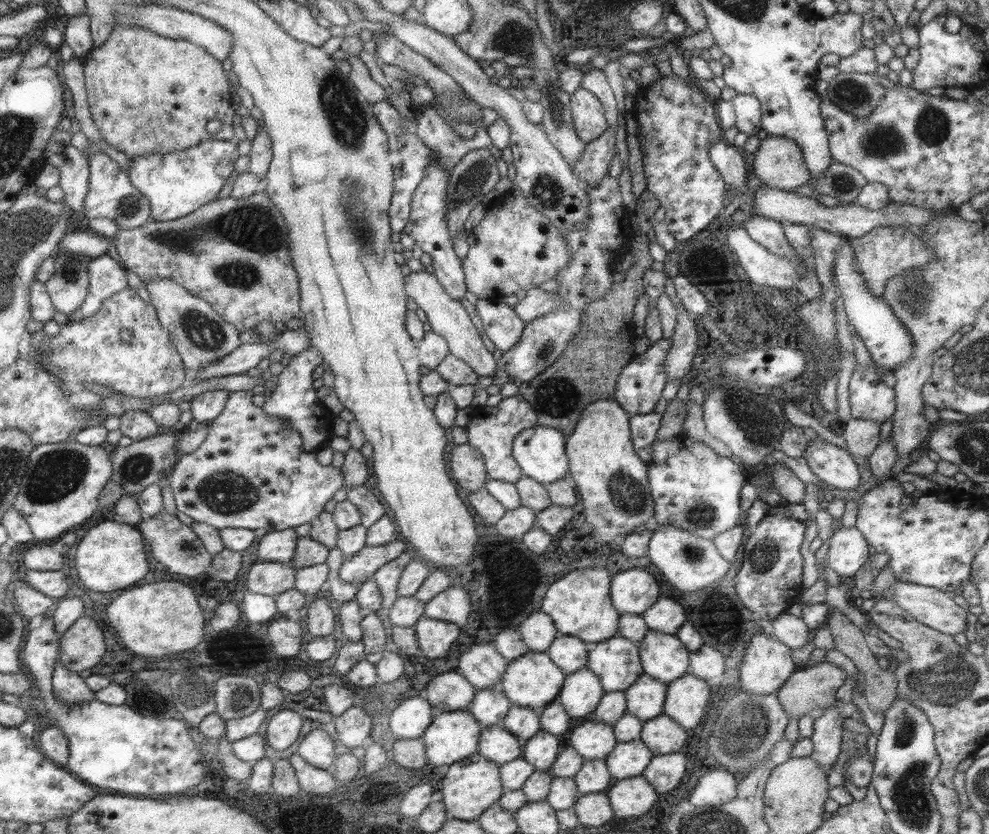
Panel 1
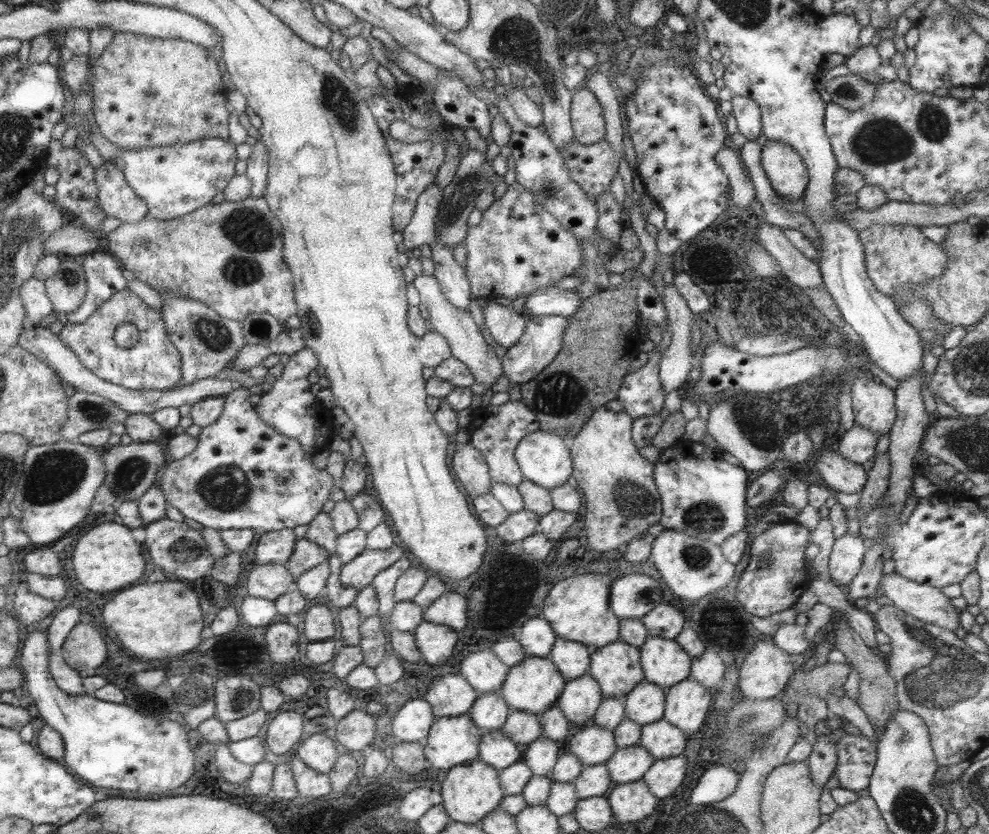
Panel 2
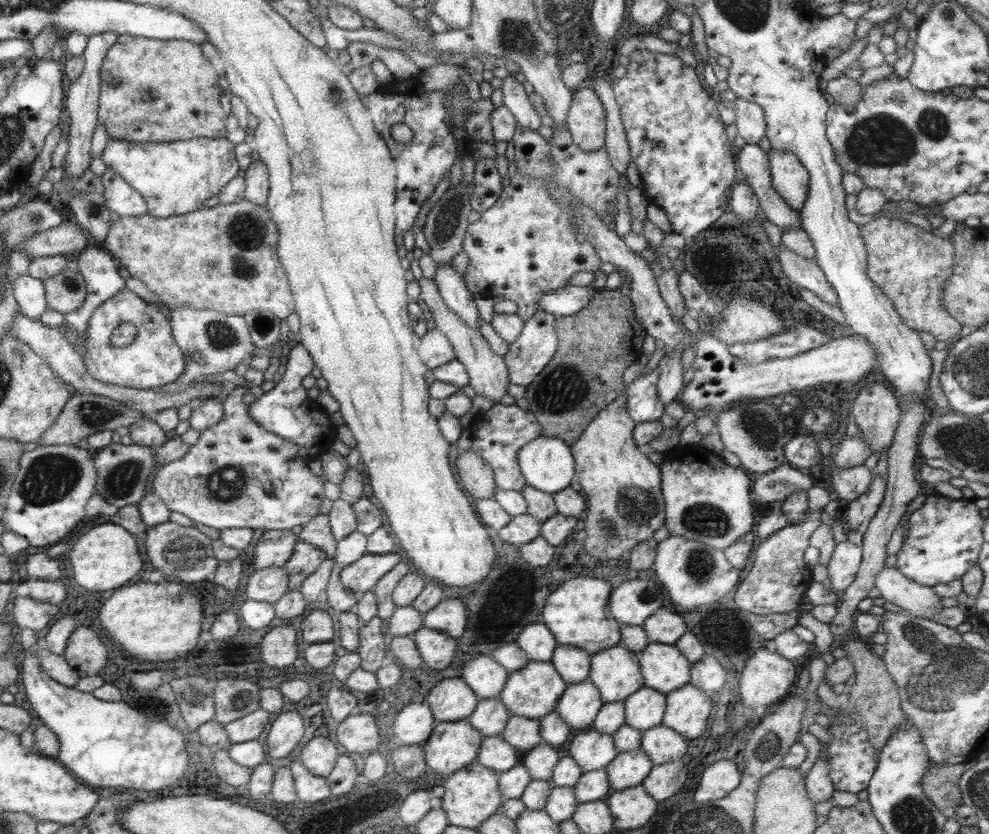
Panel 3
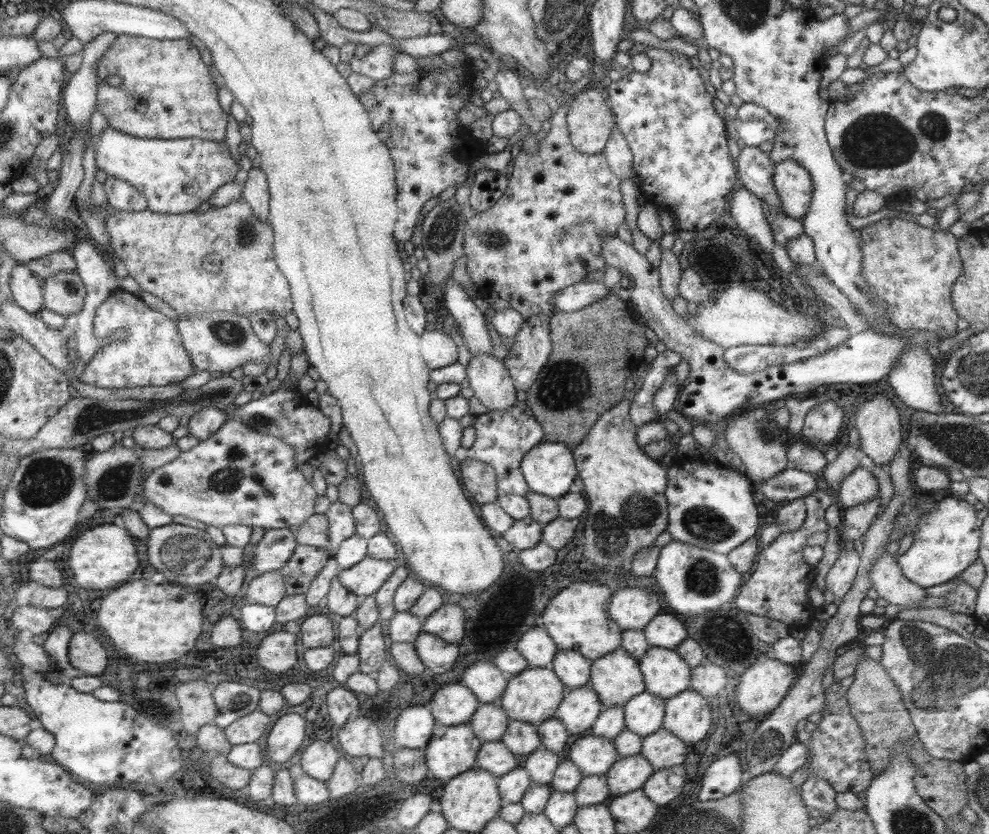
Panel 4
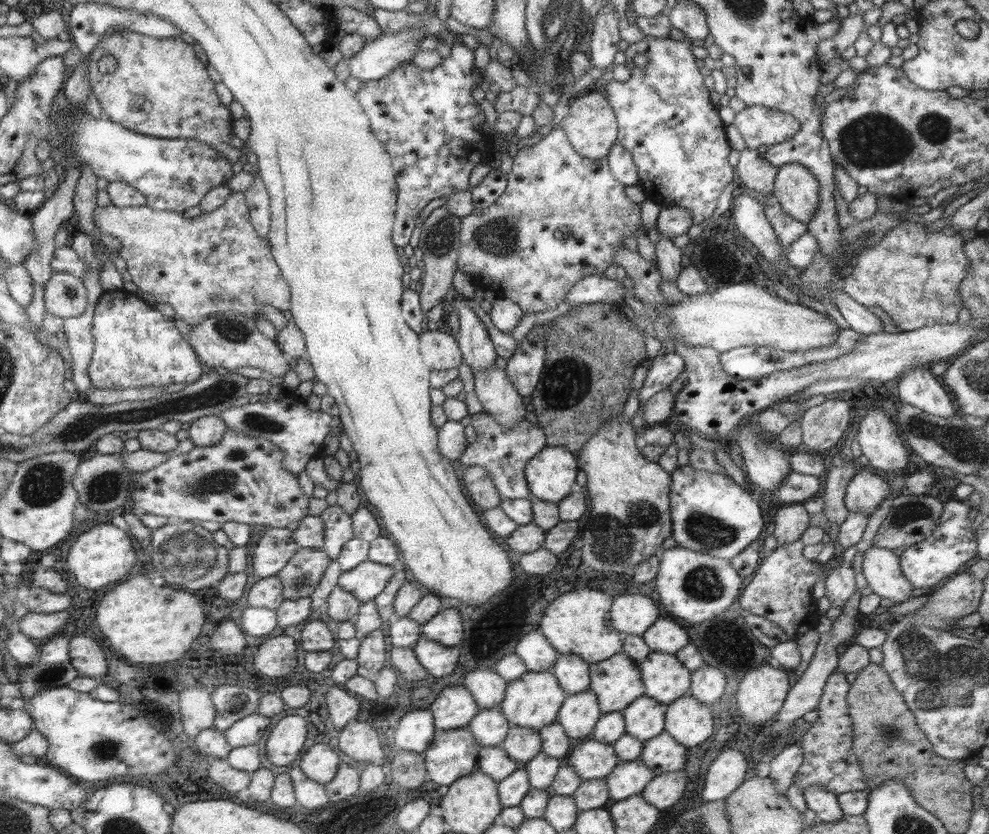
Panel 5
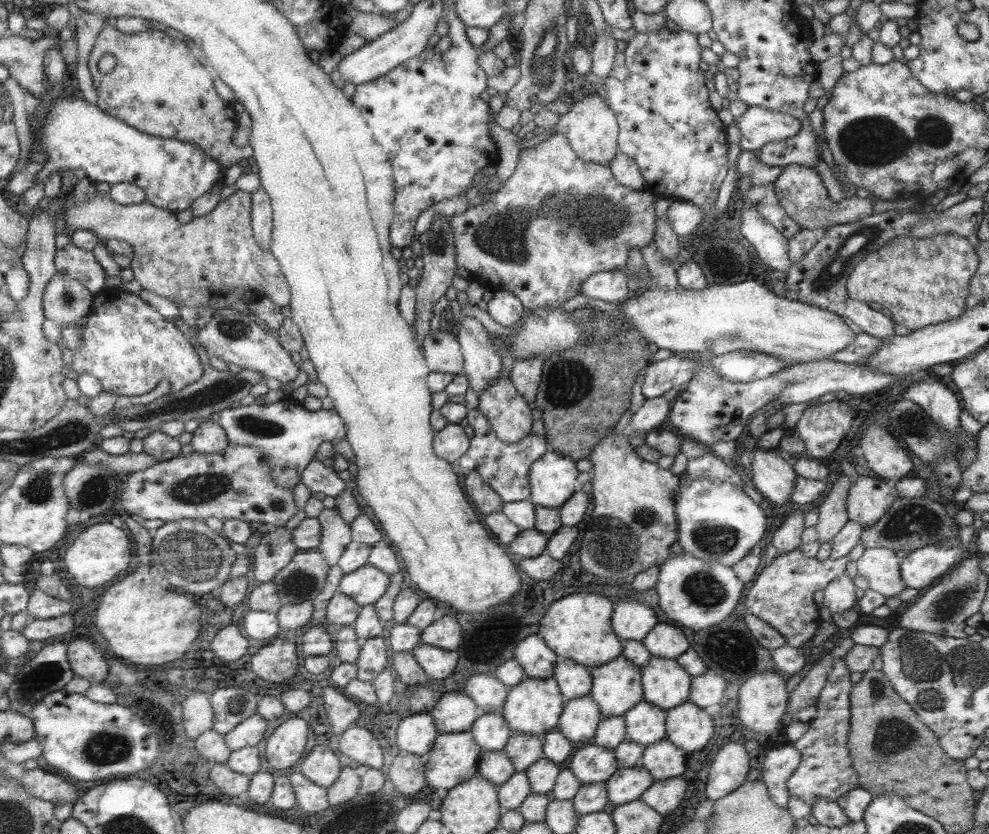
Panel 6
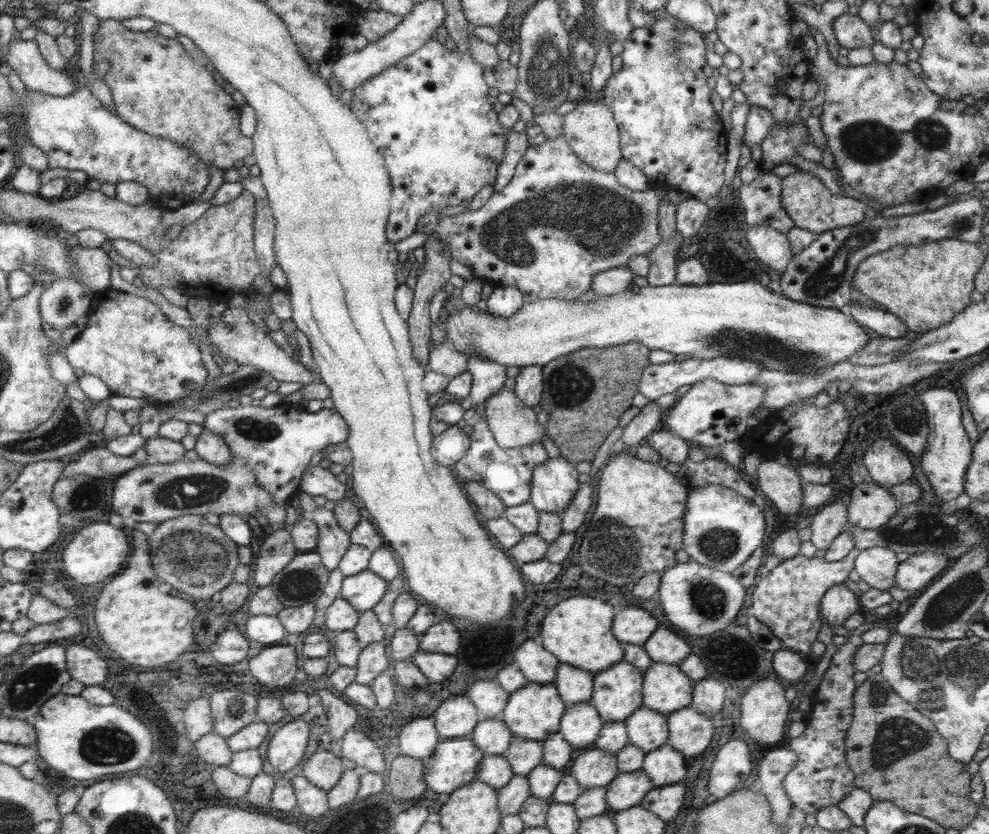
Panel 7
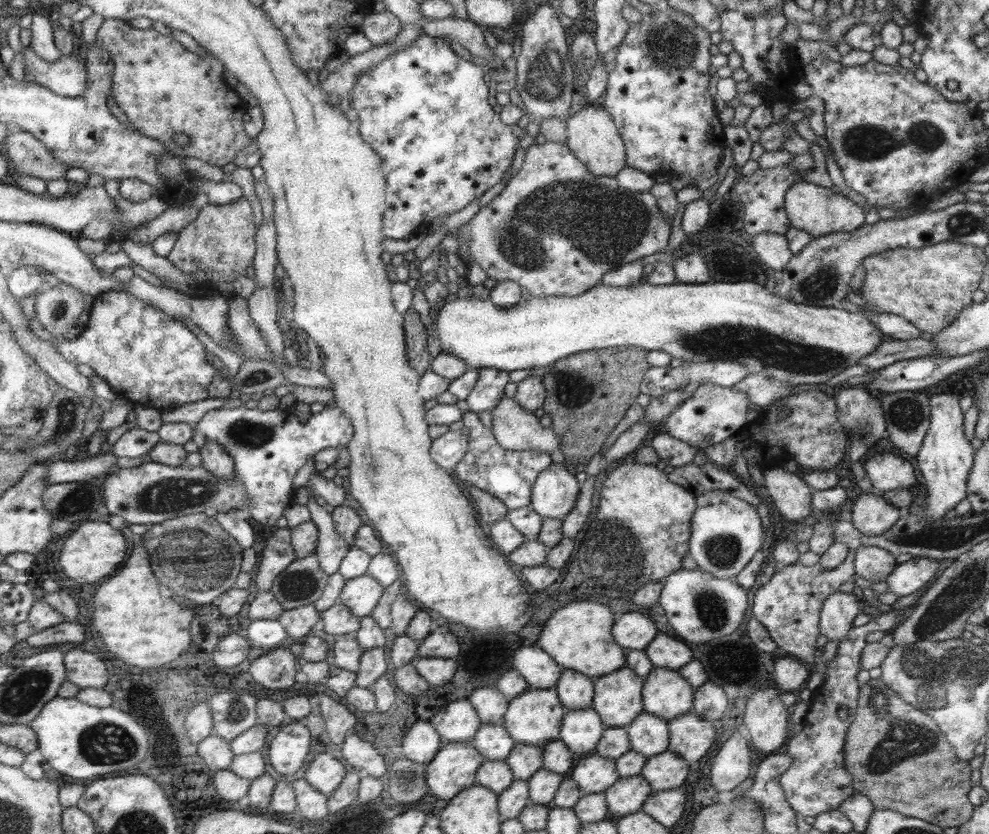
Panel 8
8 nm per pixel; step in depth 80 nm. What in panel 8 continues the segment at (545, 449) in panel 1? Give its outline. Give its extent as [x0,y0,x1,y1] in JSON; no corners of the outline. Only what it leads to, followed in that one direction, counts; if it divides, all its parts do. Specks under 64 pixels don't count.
[530,463,579,519]

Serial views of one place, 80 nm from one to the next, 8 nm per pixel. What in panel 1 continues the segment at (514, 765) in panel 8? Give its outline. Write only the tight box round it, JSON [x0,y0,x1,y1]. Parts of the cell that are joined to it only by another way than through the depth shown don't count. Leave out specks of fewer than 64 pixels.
[497,704,541,741]

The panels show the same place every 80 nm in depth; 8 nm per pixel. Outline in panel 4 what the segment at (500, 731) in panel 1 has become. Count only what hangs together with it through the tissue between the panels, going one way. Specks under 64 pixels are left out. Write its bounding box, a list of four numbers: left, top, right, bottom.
[475,740,517,775]

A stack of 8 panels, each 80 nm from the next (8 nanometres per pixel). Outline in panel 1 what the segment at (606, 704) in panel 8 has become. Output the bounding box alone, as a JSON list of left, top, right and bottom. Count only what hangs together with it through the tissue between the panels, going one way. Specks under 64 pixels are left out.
[586,635,643,692]

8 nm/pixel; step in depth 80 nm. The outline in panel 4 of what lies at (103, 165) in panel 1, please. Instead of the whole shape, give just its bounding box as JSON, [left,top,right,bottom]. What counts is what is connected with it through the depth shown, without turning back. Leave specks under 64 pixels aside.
[103,175,147,212]

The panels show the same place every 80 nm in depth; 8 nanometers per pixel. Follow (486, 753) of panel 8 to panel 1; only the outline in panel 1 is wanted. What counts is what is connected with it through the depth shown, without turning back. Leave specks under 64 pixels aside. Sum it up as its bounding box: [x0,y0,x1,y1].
[467,688,512,728]

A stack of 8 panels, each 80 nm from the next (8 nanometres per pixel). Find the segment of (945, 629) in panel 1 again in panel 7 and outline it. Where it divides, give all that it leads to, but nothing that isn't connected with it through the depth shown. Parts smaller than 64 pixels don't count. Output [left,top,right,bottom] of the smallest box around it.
[854,547,897,590]

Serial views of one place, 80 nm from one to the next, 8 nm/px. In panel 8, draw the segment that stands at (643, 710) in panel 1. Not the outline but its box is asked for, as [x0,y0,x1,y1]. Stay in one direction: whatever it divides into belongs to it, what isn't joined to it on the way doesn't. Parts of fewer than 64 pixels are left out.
[624,712,668,759]

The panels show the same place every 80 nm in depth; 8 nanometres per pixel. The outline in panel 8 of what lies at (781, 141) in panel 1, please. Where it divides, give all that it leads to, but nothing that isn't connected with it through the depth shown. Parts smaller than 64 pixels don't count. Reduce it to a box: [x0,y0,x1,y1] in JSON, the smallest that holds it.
[784,181,864,237]

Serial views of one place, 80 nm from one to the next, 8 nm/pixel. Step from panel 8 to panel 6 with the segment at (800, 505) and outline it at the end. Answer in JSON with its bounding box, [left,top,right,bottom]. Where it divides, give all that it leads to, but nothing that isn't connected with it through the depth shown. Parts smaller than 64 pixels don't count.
[746,446,795,509]

